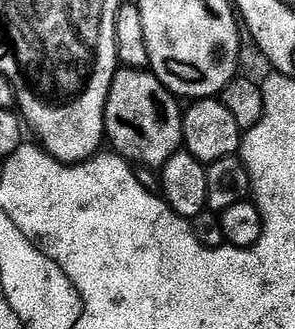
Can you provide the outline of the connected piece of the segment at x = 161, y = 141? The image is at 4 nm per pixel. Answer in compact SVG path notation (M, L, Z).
M120 66L111 82L105 105L103 130L106 142L115 146L112 147L114 154L123 156L132 165L161 169L169 157L183 147L183 113L180 100L152 71Z

